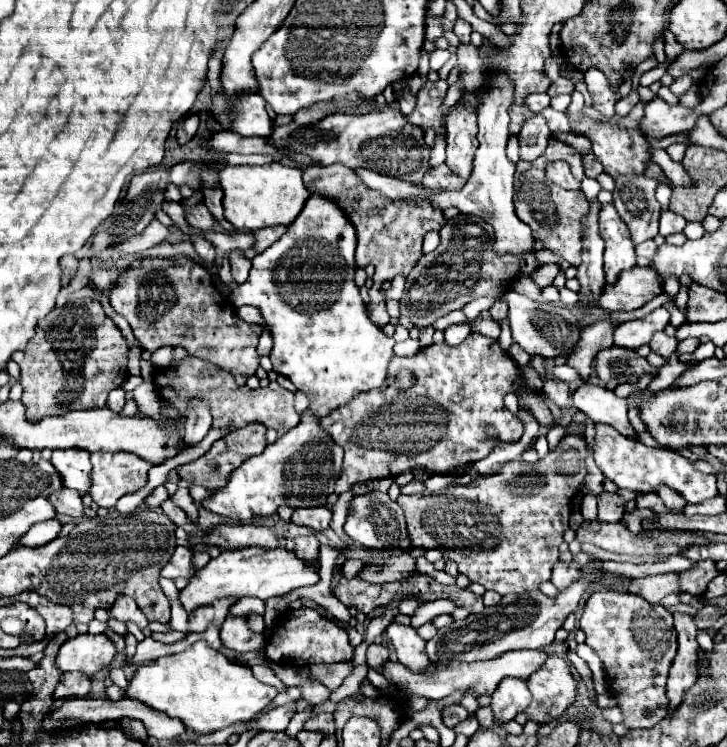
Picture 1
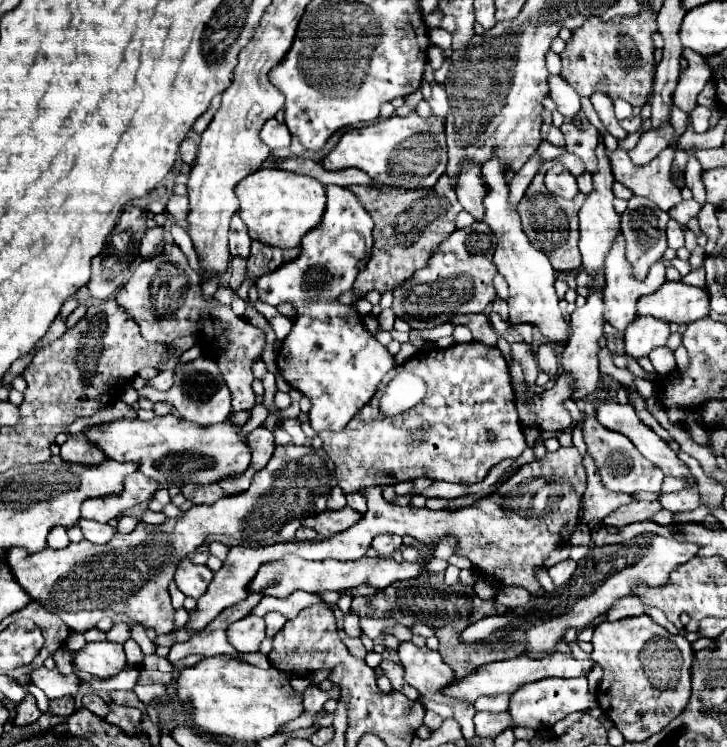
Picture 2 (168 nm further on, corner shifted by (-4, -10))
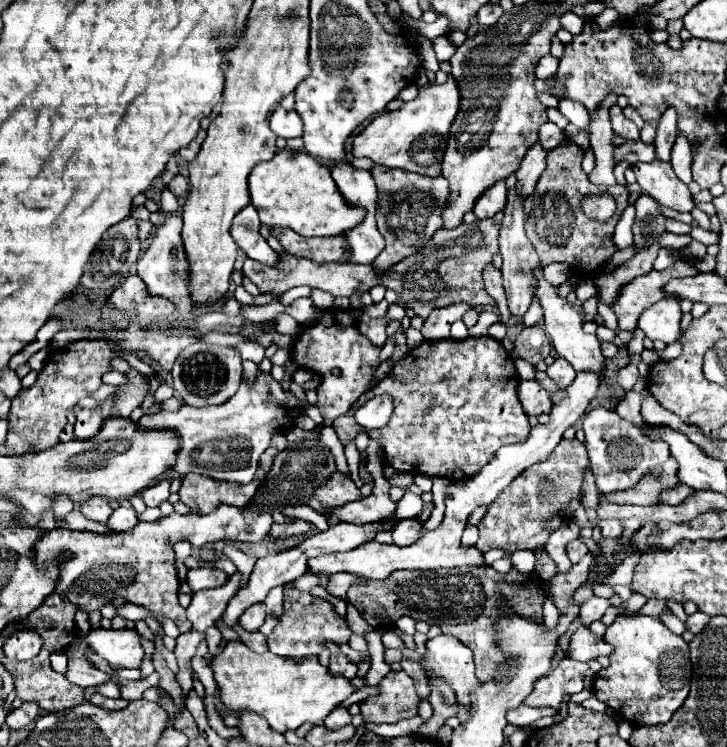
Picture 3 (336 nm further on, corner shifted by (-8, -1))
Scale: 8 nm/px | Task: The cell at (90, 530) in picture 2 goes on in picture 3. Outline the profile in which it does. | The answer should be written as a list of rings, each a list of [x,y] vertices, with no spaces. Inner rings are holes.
[[[120,507],[120,509],[116,509],[116,511],[112,513],[112,517],[106,521],[106,525],[112,527],[114,531],[128,531],[128,529],[132,529],[134,525],[138,525],[138,515],[136,515],[134,509],[124,509],[124,507]]]

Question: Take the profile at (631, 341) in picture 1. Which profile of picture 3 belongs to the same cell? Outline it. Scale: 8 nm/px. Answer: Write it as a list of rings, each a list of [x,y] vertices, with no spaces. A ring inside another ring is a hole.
[[[662,299],[660,303],[652,305],[646,309],[640,317],[640,327],[646,337],[660,339],[664,343],[674,343],[680,337],[680,321],[682,321],[682,311],[680,303],[676,299]]]

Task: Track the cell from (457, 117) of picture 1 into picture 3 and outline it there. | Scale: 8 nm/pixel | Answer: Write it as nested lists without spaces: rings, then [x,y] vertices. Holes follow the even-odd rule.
[[[498,181],[490,187],[490,191],[486,191],[482,195],[482,199],[476,201],[474,205],[474,215],[478,219],[486,219],[496,215],[498,211],[502,211],[502,207],[506,205],[506,183]]]

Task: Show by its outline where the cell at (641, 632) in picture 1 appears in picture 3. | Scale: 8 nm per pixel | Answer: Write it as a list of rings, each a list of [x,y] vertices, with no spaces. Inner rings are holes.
[[[634,615],[634,617],[618,617],[614,625],[608,627],[604,639],[614,645],[614,653],[610,655],[610,667],[600,669],[594,679],[594,695],[604,701],[614,713],[618,713],[622,719],[634,723],[634,725],[658,725],[666,723],[674,711],[682,707],[682,703],[688,697],[690,691],[690,651],[688,643],[680,637],[668,631],[666,625],[662,625],[654,617],[646,615]]]

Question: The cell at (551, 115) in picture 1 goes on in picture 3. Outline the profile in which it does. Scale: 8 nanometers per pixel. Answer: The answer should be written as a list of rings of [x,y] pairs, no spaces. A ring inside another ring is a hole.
[[[544,123],[544,125],[540,127],[538,141],[542,143],[542,147],[546,147],[546,151],[552,151],[552,149],[558,147],[564,139],[566,139],[564,131],[562,131],[560,127],[556,127],[554,123]]]

